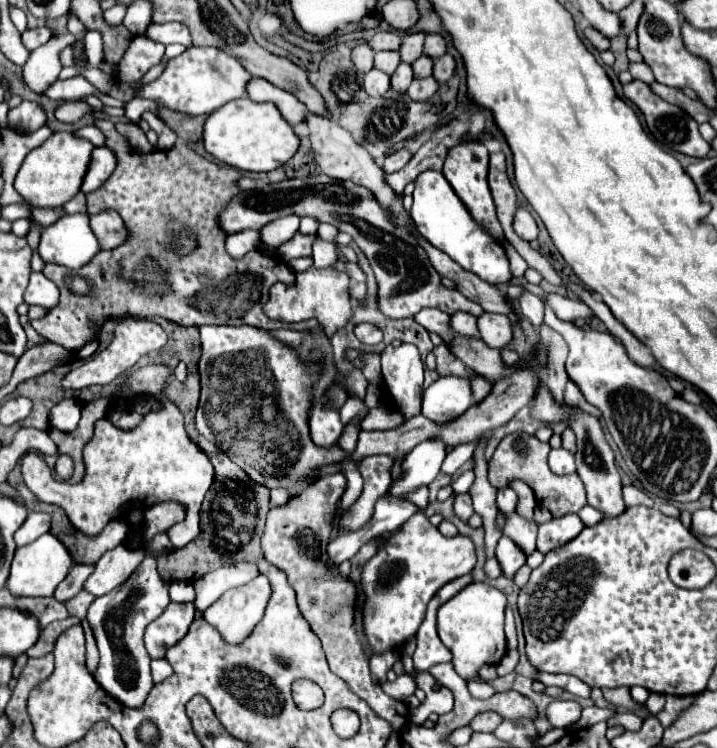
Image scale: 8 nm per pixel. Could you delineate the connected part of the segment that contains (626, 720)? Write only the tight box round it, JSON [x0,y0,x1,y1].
[608,712,642,730]

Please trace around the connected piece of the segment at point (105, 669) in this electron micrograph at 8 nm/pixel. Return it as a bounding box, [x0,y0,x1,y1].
[86,532,174,708]

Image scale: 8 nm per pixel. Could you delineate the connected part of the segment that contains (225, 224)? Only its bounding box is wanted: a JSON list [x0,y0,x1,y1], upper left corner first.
[218,174,484,318]

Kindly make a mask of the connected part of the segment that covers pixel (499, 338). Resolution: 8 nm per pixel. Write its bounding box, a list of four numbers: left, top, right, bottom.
[478,312,514,348]

